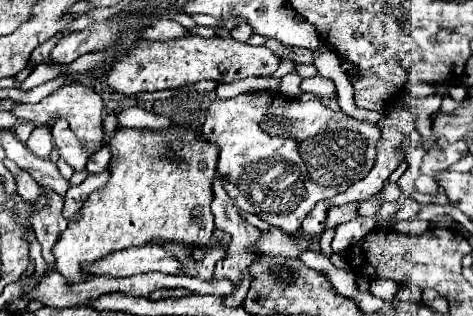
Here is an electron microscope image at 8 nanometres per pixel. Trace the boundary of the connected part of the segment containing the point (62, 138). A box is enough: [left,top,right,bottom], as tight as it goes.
[52,119,106,171]

